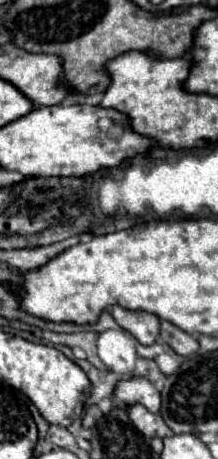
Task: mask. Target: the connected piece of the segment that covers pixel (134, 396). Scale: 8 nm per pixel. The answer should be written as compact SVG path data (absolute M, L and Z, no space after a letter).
M134 377L128 381L120 381L116 391L116 405L114 407L130 407L130 405L144 405L148 411L160 411L160 393L150 381L142 381L142 377Z

